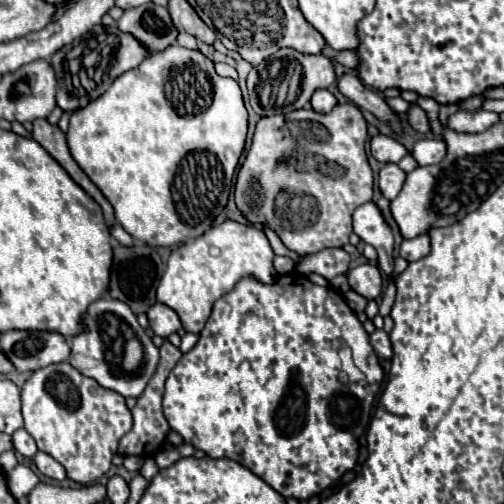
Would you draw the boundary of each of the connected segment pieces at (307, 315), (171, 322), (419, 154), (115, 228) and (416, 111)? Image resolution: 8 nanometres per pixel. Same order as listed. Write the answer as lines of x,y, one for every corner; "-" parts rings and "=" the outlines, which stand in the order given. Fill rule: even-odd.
300,273
280,275
270,285
256,281
256,277
244,277
234,291
214,303
198,343
170,371
164,391
164,417
186,443
206,451
206,455
234,459
262,477
282,497
306,501
336,485
346,471
354,469
358,459
354,433
366,431
382,377
384,371
368,343
368,333
334,289
320,287
308,277
300,277
-
322,335
342,335
350,349
364,349
364,363
360,363
360,355
354,355
356,365
366,373
364,381
330,381
330,351
338,351
338,341
322,349
=
154,303
154,305
146,311
146,315
148,315
150,329
152,329
156,335
164,337
164,339
166,339
170,333
176,333
176,331
182,327
178,315
176,315
170,307
166,307
166,305
162,305
162,303
=
436,137
420,139
414,145
412,155
418,161
418,165
434,165
434,163
440,163
444,159
444,155
446,155
446,143
442,139
436,139
=
114,223
114,225
110,227
110,235
112,235
120,245
126,245
126,247
132,245
132,237
130,237
118,223
=
416,103
410,105
410,109
408,109
408,113
406,113
406,119
408,119
408,123
410,123
416,131
420,131
420,133
430,133
426,113
424,113

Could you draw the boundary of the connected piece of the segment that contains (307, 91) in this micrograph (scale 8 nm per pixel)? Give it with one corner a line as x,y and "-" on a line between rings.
280,49
276,55
270,57
270,61
272,59
294,59
300,61
302,65
302,83
300,83
300,93
296,97
298,101
296,109
302,109
310,101
316,89
326,89
336,81
332,61
324,55
304,55
294,49

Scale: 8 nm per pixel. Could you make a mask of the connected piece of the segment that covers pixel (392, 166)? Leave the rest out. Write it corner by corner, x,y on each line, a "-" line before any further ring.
386,163
380,171
380,177
378,177
378,185
382,181
382,187
380,187
382,195
392,201
400,193
404,179
406,179
406,173
396,163

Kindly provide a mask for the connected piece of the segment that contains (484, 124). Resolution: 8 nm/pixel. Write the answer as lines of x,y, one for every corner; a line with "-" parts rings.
458,111
448,119
448,127
458,133
484,133
488,127
492,127
500,117
492,111

